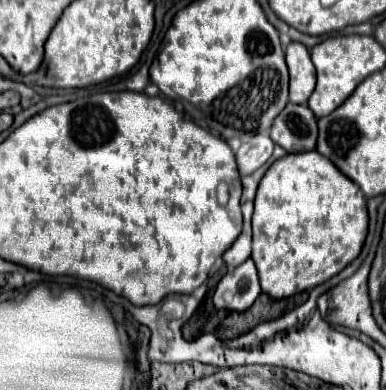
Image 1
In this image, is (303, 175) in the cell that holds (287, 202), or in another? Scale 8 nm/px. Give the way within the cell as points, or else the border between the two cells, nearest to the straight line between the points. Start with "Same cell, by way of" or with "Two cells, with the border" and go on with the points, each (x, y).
Same cell, by way of (298, 195)

